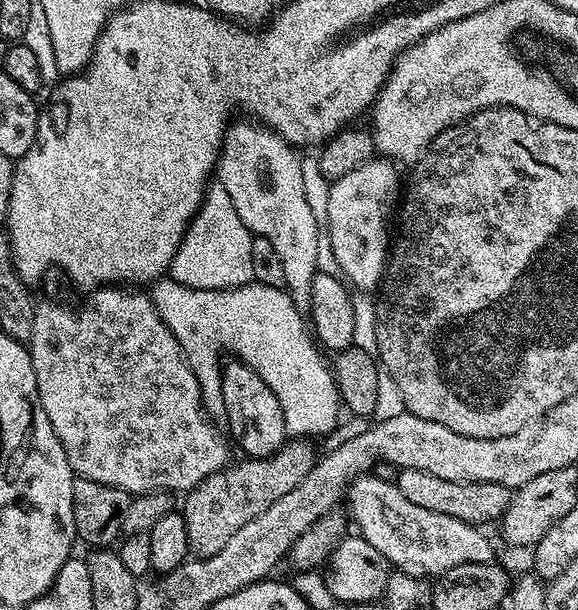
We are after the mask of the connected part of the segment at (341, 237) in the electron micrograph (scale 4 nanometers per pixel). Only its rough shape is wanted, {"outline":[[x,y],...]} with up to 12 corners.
{"outline":[[388,158],[332,180],[327,247],[361,293],[391,254],[403,191]]}

